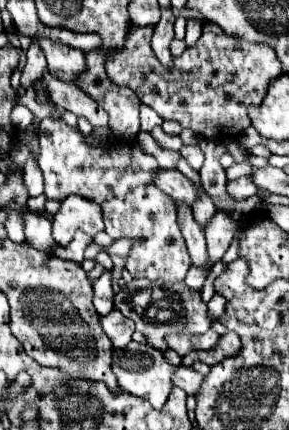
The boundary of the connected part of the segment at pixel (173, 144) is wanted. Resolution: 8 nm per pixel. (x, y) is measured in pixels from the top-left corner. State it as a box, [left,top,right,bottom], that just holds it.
[151,127,183,151]

